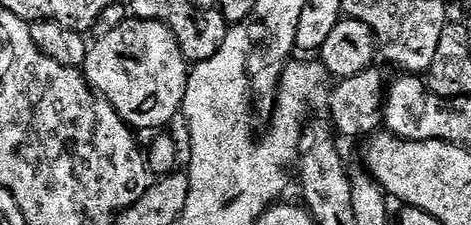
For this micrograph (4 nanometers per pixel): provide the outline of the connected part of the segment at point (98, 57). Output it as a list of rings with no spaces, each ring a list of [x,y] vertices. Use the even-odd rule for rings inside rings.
[[[128,19],[121,23],[121,27],[117,27],[117,31],[102,34],[98,40],[96,45],[94,42],[88,48],[81,72],[86,77],[87,84],[112,105],[126,125],[135,131],[159,129],[162,125],[169,124],[174,117],[180,116],[187,90],[189,63],[183,57],[183,46],[177,43],[173,31],[169,31],[165,23]]]

